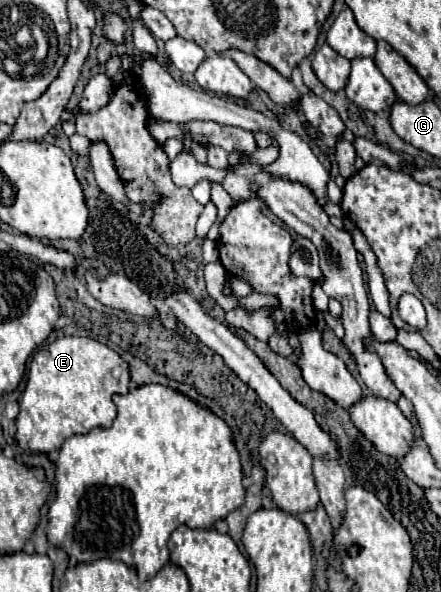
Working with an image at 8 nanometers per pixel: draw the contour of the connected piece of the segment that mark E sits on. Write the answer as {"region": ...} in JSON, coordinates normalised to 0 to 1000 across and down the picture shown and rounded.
{"region":[[[138,569],[107,586],[93,586],[75,596],[61,654],[43,677],[43,701],[39,701],[39,752],[61,765],[107,765],[129,762],[138,748],[161,735],[197,735],[220,721],[247,721],[261,708],[261,684],[252,681],[256,667],[274,667],[293,660],[293,623],[288,613],[243,583],[202,573],[202,569]]]}

